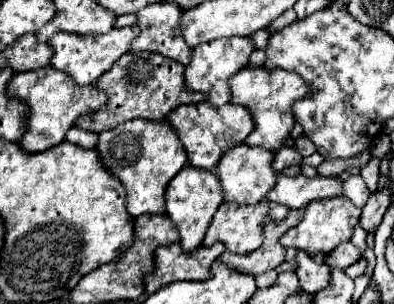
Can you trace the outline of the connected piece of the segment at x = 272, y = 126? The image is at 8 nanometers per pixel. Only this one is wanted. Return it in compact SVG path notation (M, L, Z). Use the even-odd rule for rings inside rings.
M263 67L241 69L229 79L229 89L231 89L231 105L241 105L249 109L255 121L255 129L249 133L245 143L249 147L263 147L269 151L277 151L283 147L283 141L289 137L295 125L291 103L309 93L309 87L297 73L283 71L283 69L275 69L269 73Z

